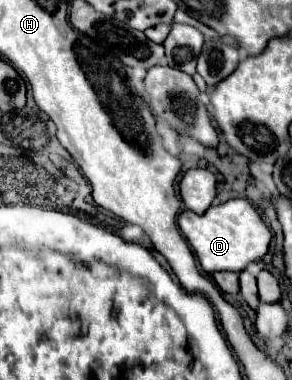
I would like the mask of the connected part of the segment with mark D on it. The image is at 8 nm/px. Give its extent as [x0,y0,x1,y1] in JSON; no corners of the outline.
[178,199,272,273]

